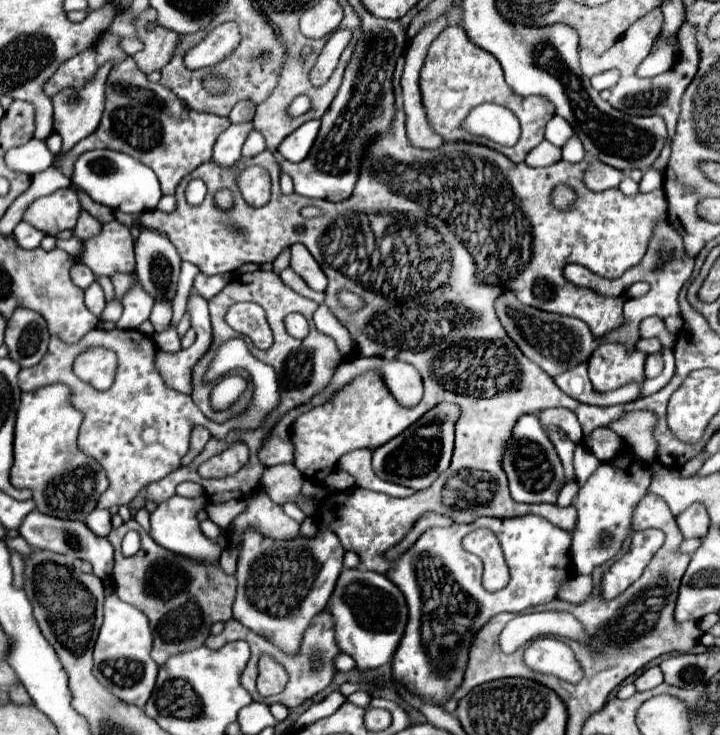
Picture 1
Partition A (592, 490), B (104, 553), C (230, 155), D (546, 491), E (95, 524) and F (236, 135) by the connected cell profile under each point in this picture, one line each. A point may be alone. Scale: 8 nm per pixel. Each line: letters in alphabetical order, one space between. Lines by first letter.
A
B
C F
D
E

